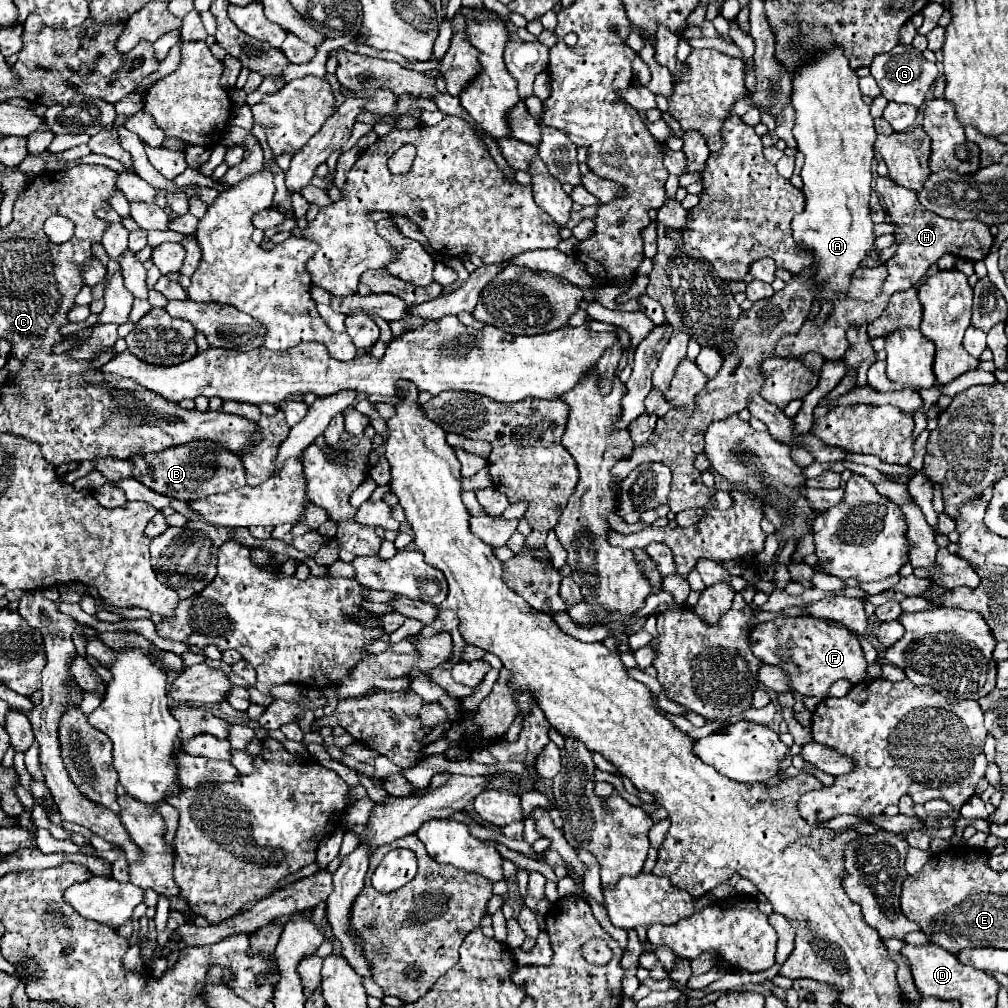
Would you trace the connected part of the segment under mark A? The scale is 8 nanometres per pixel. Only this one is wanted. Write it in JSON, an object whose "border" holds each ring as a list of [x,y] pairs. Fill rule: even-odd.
{"border":[[[842,49],[816,55],[798,75],[792,79],[796,109],[794,137],[798,151],[804,155],[804,169],[800,173],[804,181],[806,207],[792,219],[792,237],[804,245],[804,251],[812,255],[812,293],[820,303],[814,325],[822,327],[832,311],[834,299],[846,299],[852,285],[854,271],[864,259],[870,259],[868,251],[874,249],[874,221],[870,217],[868,179],[872,181],[874,159],[874,119],[870,107],[862,101],[858,77],[850,69]]]}

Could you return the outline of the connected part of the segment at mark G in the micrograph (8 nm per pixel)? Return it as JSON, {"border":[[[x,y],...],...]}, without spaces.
{"border":[[[898,45],[890,55],[876,55],[874,63],[870,65],[872,77],[876,79],[882,95],[888,101],[896,103],[908,103],[914,107],[920,107],[926,99],[926,91],[932,87],[932,83],[938,77],[938,69],[934,63],[924,59],[922,51],[918,51],[914,45]]]}

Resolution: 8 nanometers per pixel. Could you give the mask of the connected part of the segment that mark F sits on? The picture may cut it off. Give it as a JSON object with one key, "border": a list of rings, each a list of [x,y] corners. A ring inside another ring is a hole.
{"border":[[[776,617],[774,621],[758,623],[752,629],[750,645],[752,645],[752,653],[758,659],[762,659],[768,665],[778,665],[790,675],[790,685],[794,687],[796,693],[800,693],[804,697],[816,697],[818,701],[828,697],[830,685],[838,679],[848,679],[850,683],[860,683],[866,677],[868,661],[862,653],[862,647],[860,647],[860,641],[856,639],[856,635],[852,635],[846,627],[836,627],[826,621],[802,619],[802,617]]]}

